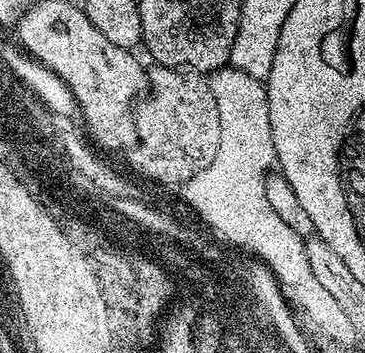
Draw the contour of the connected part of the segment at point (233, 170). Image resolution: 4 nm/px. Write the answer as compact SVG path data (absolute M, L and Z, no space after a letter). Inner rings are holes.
M232 67L216 69L209 77L213 99L217 99L217 115L221 115L221 147L217 147L217 155L209 167L199 173L194 173L189 180L187 192L181 195L182 199L191 198L199 207L200 213L215 229L224 233L225 237L239 244L249 245L258 253L263 253L271 266L278 271L282 281L291 284L291 249L299 249L304 238L288 227L273 211L269 199L265 197L265 183L267 174L272 172L276 164L273 135L269 123L269 103L267 102L267 87L264 82L253 79L253 75L245 75L245 71Z

